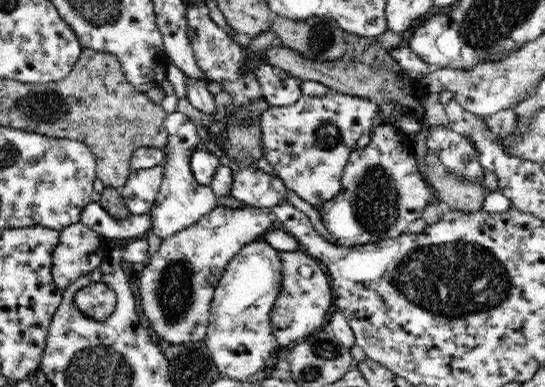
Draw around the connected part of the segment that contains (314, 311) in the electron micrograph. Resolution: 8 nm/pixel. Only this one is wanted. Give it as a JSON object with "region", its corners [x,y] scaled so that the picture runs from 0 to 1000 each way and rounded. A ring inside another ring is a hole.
{"region":[[[554,646],[510,651],[516,672],[516,744],[497,801],[497,840],[506,894],[528,897],[552,884],[598,840],[611,791],[609,739],[580,669]]]}

